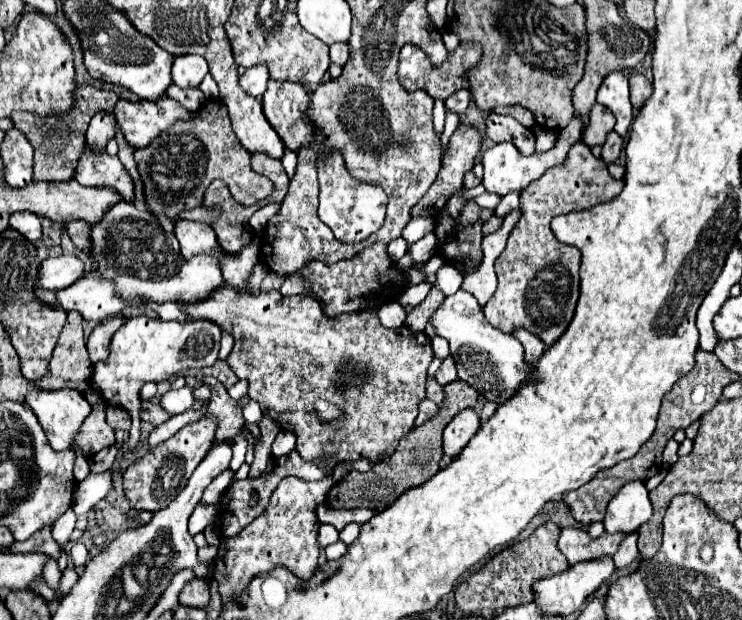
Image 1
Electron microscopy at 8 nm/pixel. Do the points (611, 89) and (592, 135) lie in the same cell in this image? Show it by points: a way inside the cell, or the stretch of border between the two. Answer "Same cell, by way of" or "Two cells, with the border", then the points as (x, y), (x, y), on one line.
Two cells, with the border (597, 102), (600, 103), (600, 105), (604, 105), (604, 107), (607, 107), (614, 114), (614, 117), (616, 118), (614, 130)

